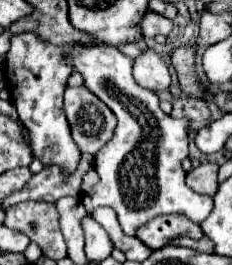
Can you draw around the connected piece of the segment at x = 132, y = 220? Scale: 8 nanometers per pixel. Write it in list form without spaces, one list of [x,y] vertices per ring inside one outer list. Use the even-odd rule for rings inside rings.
[[[110,46],[76,48],[72,52],[72,62],[74,62],[74,70],[82,72],[86,88],[90,92],[94,92],[116,114],[116,120],[118,120],[114,136],[96,154],[96,172],[100,176],[100,182],[82,196],[82,204],[88,210],[88,216],[98,206],[110,206],[118,216],[122,232],[128,234],[128,236],[136,236],[138,228],[142,228],[146,222],[150,222],[152,218],[156,218],[160,214],[182,212],[190,220],[200,224],[212,210],[212,198],[194,192],[184,184],[184,170],[182,170],[180,162],[188,156],[190,120],[172,118],[172,116],[164,114],[160,110],[160,106],[158,106],[158,96],[154,92],[148,92],[148,90],[140,88],[134,82],[134,78],[132,78],[134,60],[130,56],[126,56],[126,54],[122,54],[118,48],[110,48]]]

